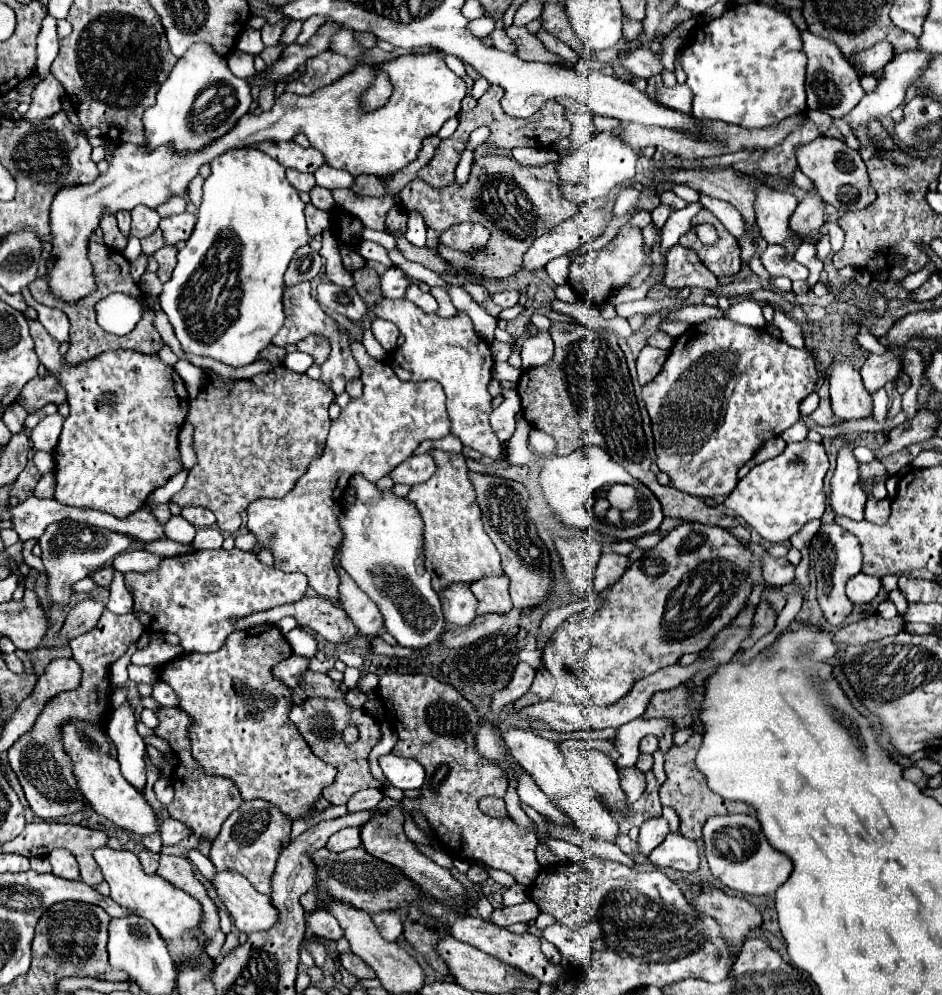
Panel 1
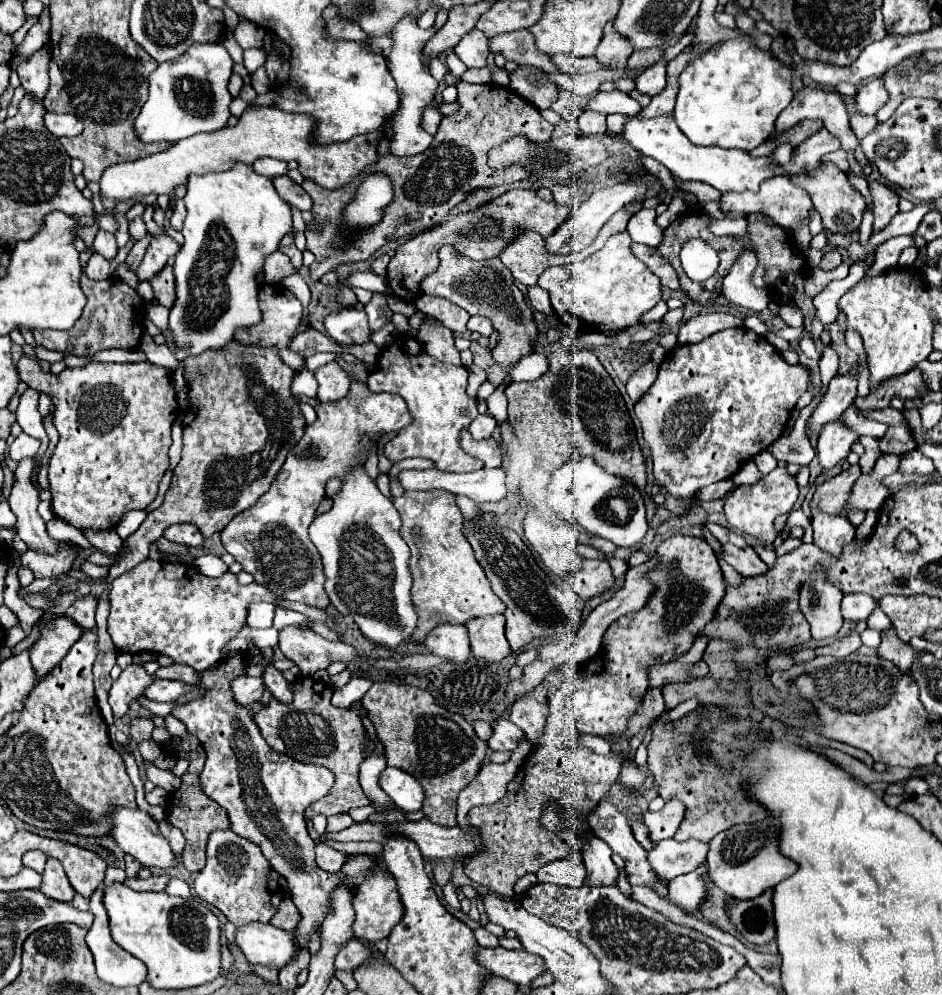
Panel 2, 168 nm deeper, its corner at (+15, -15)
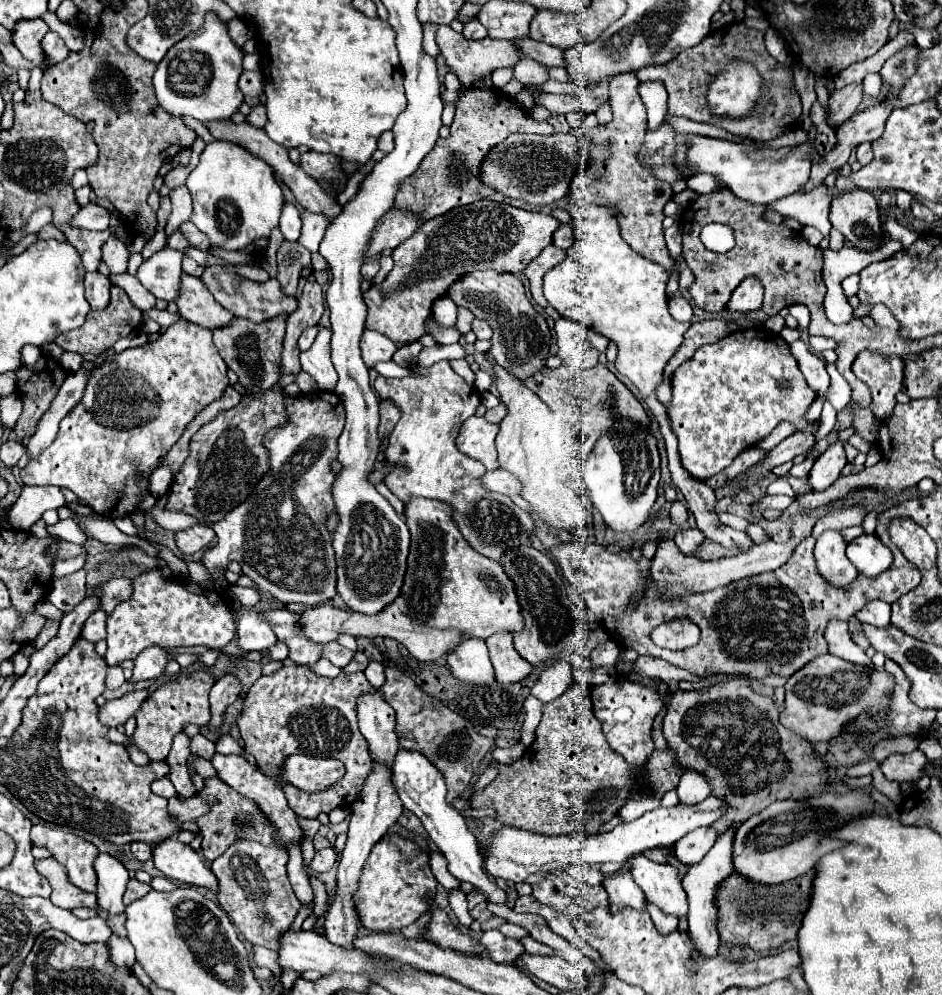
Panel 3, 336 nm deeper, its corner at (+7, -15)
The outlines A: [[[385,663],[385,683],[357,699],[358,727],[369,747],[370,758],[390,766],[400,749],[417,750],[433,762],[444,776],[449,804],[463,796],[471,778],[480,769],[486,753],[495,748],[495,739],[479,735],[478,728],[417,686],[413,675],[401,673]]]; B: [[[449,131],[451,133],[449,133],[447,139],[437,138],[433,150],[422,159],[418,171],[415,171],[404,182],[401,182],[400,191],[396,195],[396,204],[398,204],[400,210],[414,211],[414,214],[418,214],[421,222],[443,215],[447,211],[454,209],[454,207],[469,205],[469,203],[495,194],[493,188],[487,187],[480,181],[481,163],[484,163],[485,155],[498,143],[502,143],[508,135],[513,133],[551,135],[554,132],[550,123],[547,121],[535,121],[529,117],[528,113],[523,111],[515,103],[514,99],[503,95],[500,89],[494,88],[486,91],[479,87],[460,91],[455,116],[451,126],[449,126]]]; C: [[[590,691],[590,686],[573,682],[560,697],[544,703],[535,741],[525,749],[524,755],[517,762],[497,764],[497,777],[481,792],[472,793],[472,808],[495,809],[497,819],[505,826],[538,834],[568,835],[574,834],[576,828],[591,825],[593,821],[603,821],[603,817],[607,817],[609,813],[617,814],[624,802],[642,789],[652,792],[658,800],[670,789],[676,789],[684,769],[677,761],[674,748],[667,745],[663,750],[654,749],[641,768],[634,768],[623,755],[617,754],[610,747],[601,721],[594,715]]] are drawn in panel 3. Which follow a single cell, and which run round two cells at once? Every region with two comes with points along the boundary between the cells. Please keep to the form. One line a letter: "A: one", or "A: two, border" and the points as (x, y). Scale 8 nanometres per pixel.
A: two, border (380, 688), (379, 691), (395, 713), (393, 730), (400, 748)
B: one
C: one

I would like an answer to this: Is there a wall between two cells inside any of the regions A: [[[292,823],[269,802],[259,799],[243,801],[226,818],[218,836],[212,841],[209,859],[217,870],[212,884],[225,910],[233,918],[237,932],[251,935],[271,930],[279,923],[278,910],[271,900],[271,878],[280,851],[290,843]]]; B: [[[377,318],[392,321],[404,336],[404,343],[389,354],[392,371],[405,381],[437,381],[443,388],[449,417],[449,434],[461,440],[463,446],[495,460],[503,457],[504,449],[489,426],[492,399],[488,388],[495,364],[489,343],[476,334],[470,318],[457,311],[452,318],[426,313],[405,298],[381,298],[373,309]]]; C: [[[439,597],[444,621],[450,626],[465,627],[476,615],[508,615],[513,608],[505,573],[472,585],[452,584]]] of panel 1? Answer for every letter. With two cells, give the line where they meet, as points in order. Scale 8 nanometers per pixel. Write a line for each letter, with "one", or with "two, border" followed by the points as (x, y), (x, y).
A: two, border (217, 872), (225, 870), (236, 871), (243, 875), (261, 894), (270, 897)
B: one
C: two, border (470, 585), (469, 587), (477, 600), (477, 614)

